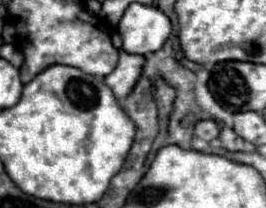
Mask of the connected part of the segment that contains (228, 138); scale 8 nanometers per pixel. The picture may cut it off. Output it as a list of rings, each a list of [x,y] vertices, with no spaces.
[[[221,126],[219,142],[221,142],[221,146],[223,146],[225,150],[231,150],[231,152],[235,152],[235,150],[249,150],[249,144],[247,144],[243,138],[239,138],[239,136],[233,132],[233,128],[229,128],[229,126]]]

